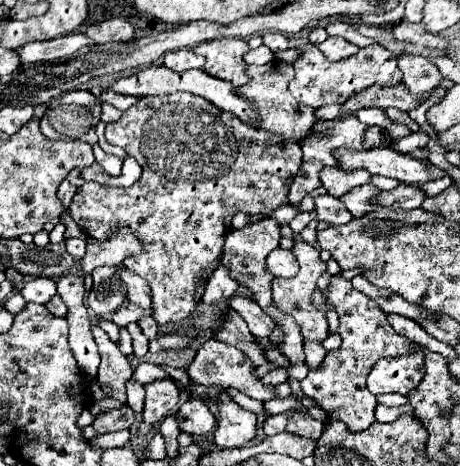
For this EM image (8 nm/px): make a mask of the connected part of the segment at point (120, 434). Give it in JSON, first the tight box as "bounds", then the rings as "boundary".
{"bounds":[89,429,130,449],"boundary":[[[124,429],[121,431],[100,435],[89,440],[91,446],[97,449],[110,449],[122,446],[125,442],[130,440],[130,429]]]}

